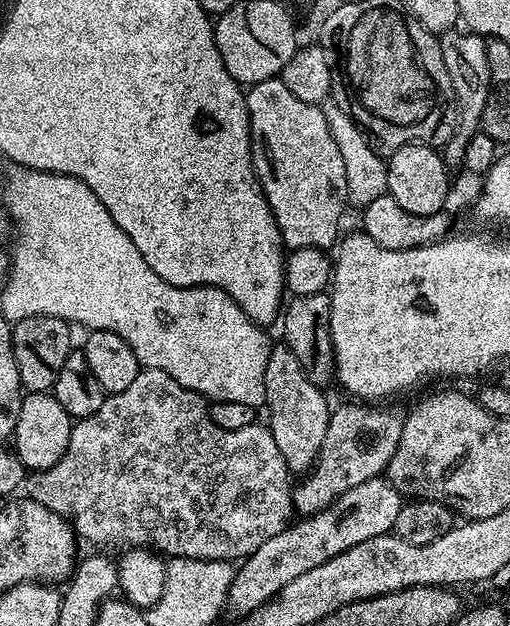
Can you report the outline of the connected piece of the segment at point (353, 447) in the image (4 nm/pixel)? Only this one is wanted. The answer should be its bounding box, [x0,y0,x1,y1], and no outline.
[293,403,402,517]

